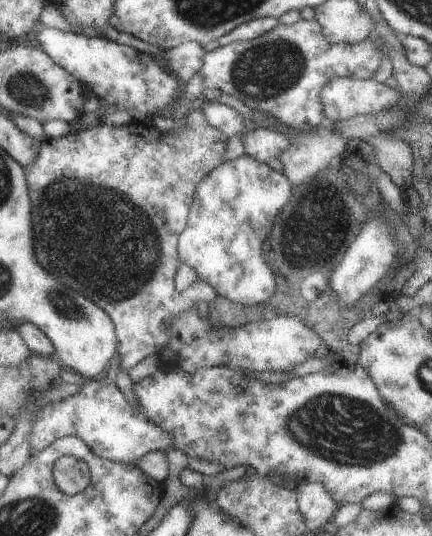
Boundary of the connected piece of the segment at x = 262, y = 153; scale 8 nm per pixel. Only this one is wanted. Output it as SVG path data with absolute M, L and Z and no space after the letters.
M255 129L243 137L243 155L260 163L278 159L289 146L289 138L269 129Z

